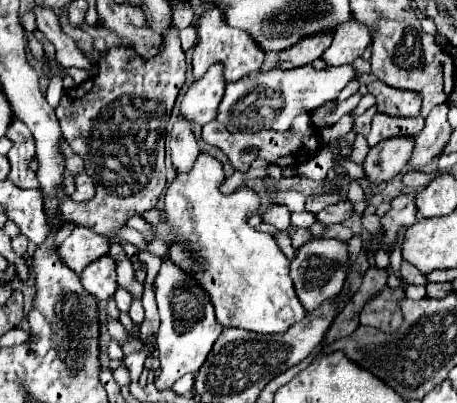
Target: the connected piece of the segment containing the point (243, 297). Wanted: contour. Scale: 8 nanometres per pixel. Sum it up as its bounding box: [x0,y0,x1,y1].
[164,154,308,334]

